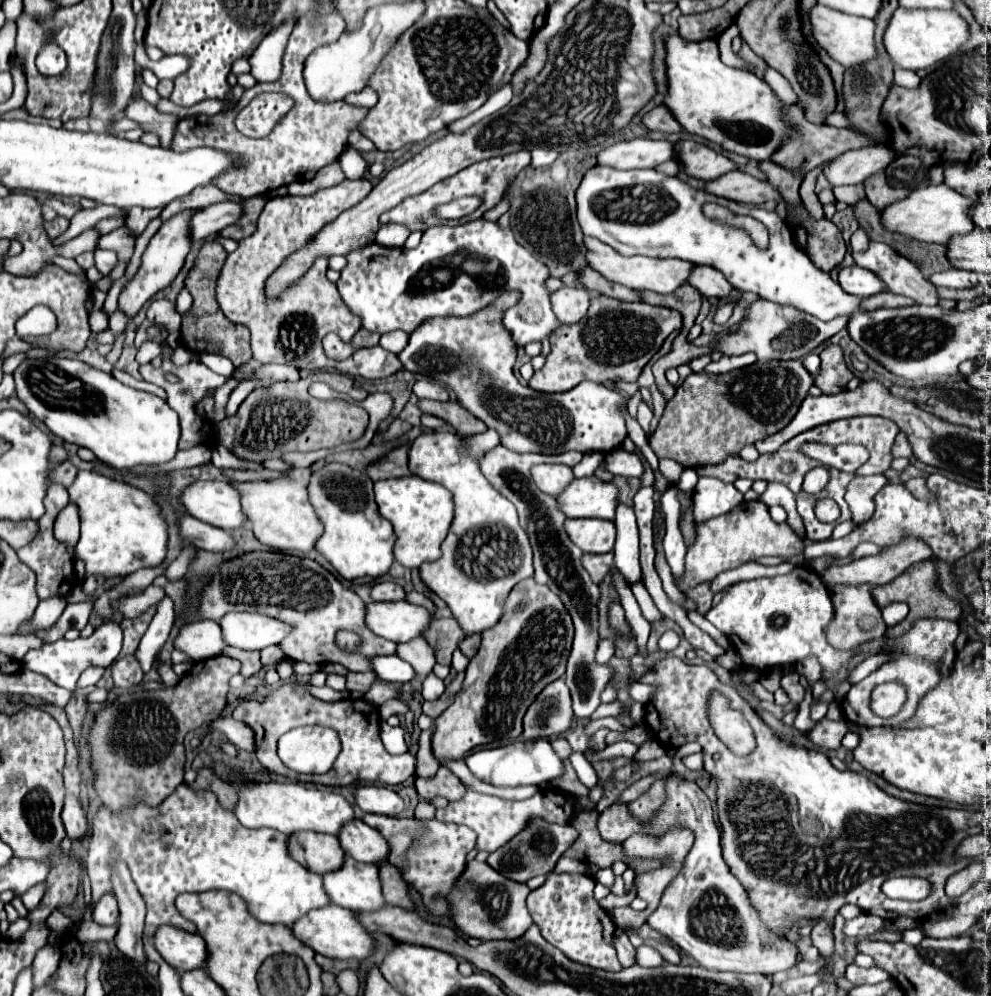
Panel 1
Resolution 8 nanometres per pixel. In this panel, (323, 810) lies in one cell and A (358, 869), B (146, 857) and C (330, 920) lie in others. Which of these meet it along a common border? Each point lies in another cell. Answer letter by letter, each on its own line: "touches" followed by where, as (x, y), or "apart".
A: apart
B: touches (258, 828)
C: apart

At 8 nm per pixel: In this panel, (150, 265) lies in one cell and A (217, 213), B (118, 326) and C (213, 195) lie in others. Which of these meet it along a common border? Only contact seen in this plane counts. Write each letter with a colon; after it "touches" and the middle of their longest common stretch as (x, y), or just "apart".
A: touches (188, 226)
B: touches (124, 313)
C: touches (178, 213)

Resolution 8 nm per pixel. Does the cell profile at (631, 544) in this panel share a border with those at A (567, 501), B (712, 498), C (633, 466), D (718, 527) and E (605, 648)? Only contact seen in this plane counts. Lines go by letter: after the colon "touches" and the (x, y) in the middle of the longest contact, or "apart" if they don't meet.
A: touches (616, 511)
B: apart
C: apart
D: apart
E: apart

